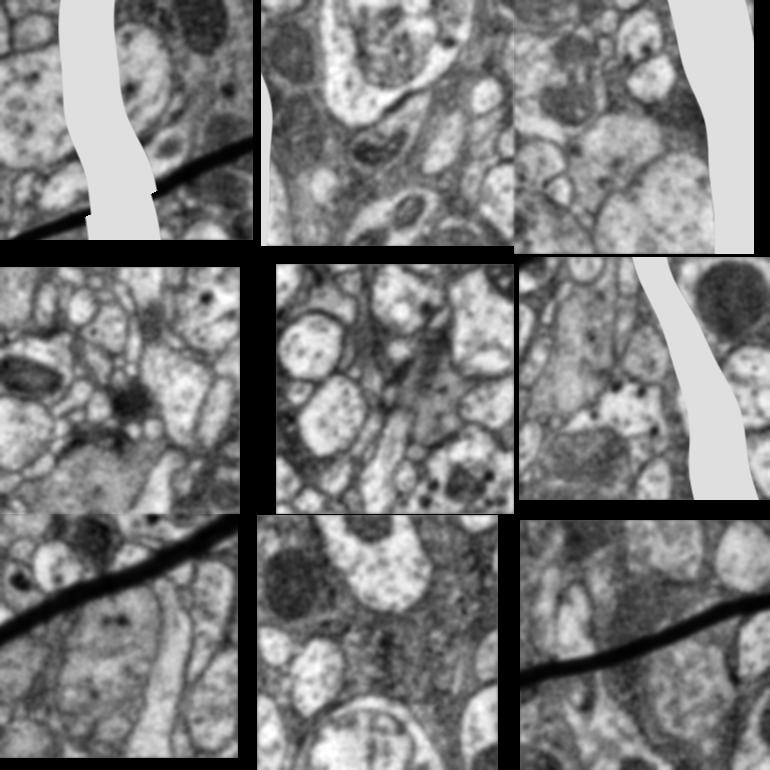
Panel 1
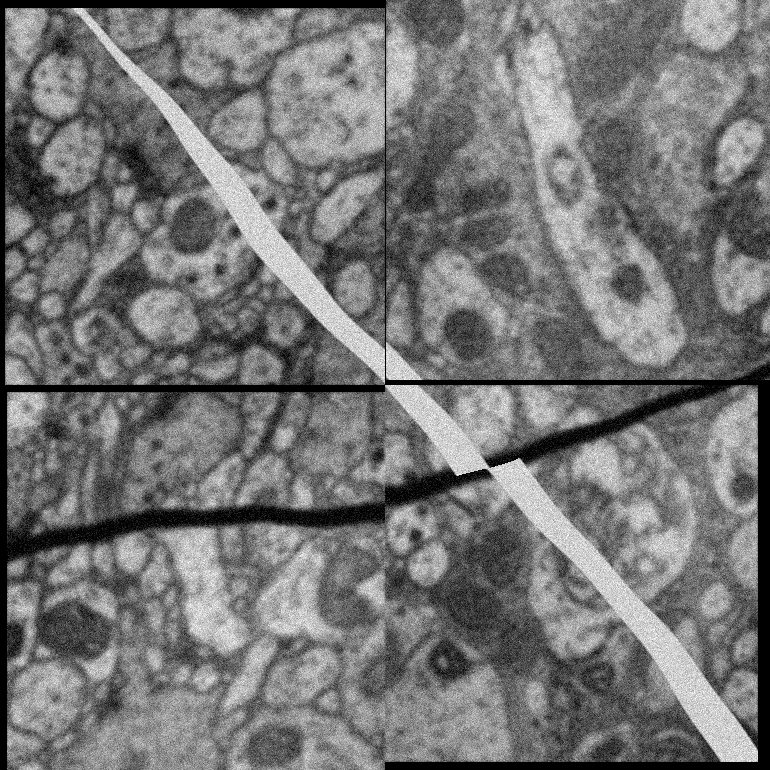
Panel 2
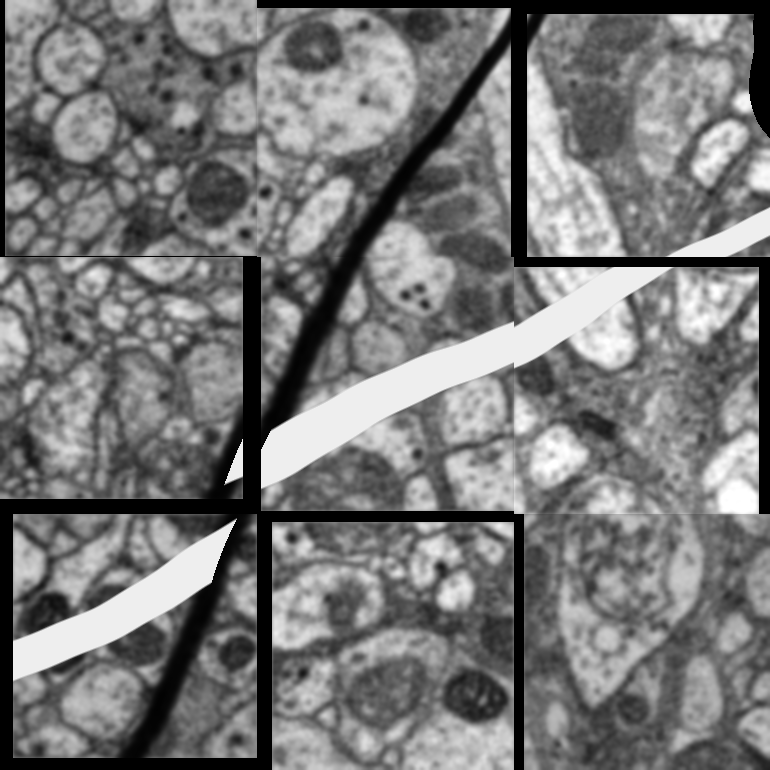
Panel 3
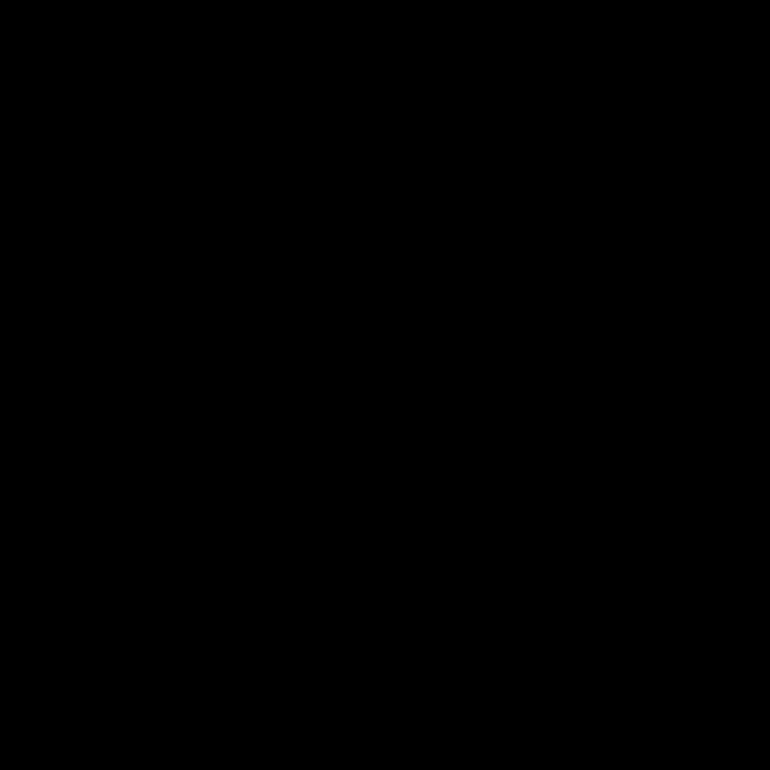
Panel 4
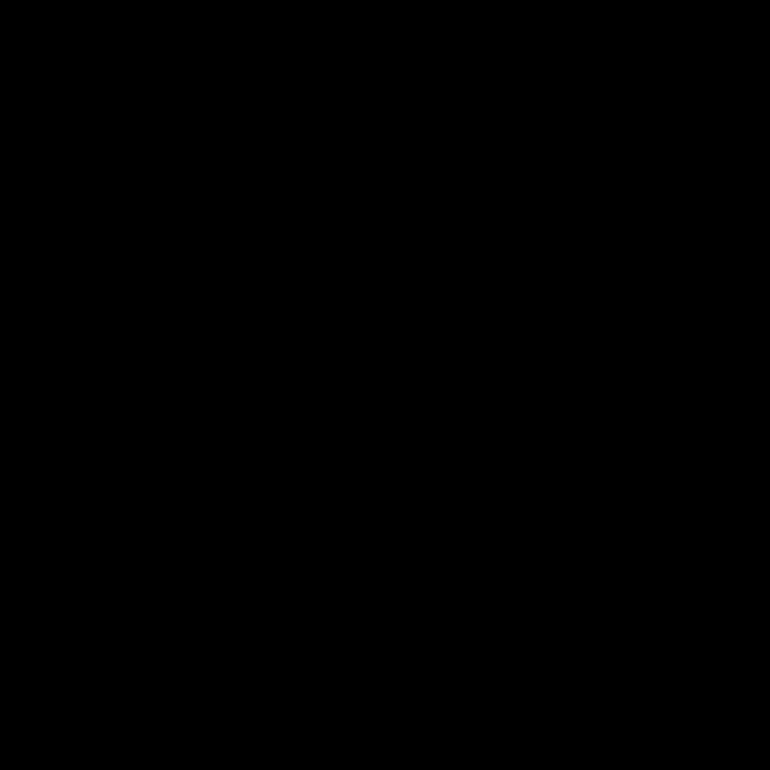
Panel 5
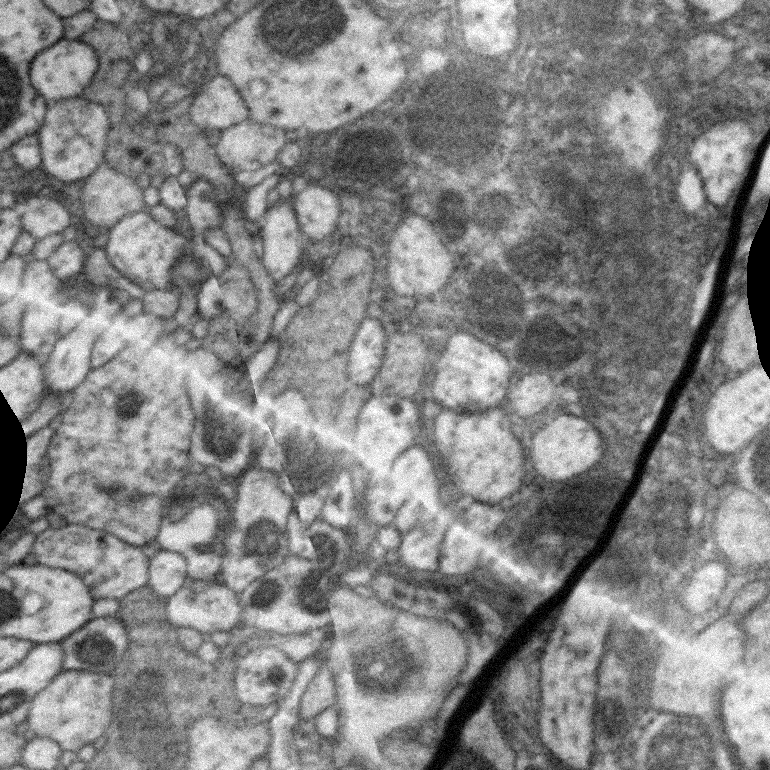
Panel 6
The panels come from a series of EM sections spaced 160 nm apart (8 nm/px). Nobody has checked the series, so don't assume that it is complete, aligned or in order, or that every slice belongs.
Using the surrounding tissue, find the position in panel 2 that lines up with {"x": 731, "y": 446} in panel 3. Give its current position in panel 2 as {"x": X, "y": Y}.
{"x": 739, "y": 397}

